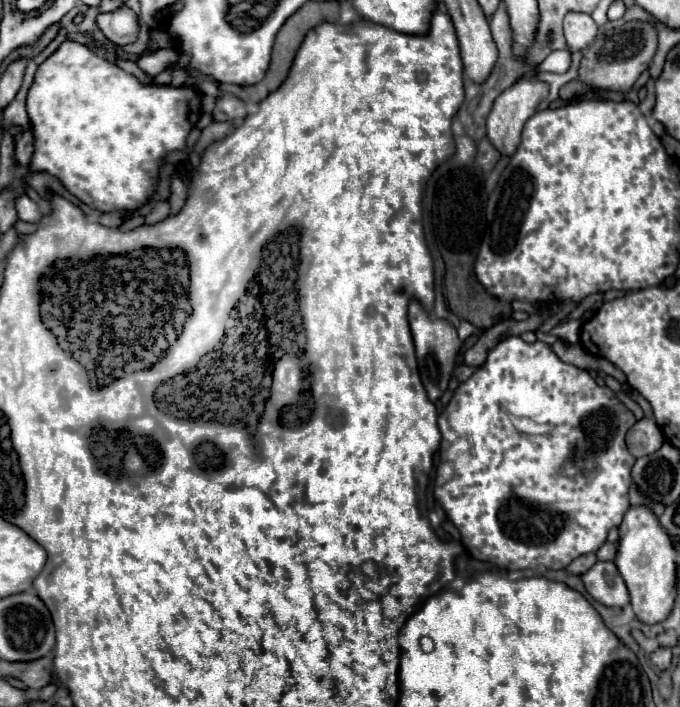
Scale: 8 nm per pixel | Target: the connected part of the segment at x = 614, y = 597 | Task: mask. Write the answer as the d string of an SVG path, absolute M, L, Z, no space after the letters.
M596 562L582 574L582 582L586 592L608 608L624 608L630 600L626 584L614 562Z

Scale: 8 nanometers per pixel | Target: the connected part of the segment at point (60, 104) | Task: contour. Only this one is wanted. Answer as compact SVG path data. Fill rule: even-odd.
M64 42L36 72L34 84L28 92L26 98L26 108L28 108L28 116L30 116L30 124L34 128L34 154L32 154L32 170L46 170L54 176L58 176L62 180L62 184L68 188L70 194L74 194L78 200L84 200L84 204L94 206L100 212L114 212L114 210L134 210L138 206L142 206L154 192L154 182L158 176L158 166L162 164L162 156L174 150L180 150L186 146L186 136L192 130L196 116L200 114L200 94L194 88L172 88L172 86L142 86L132 74L126 74L124 70L120 70L118 66L98 58L92 50L88 50L84 44L78 42Z

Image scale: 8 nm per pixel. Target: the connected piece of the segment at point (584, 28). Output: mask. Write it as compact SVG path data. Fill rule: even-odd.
M570 12L564 18L564 36L566 36L566 44L570 52L578 52L582 48L586 48L594 36L596 36L598 26L594 24L594 20L588 14L582 12Z

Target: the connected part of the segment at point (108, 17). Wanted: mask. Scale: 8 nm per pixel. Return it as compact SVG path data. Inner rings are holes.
M120 6L118 10L108 14L98 14L96 24L102 30L102 34L116 46L134 42L138 34L138 16L126 6Z

